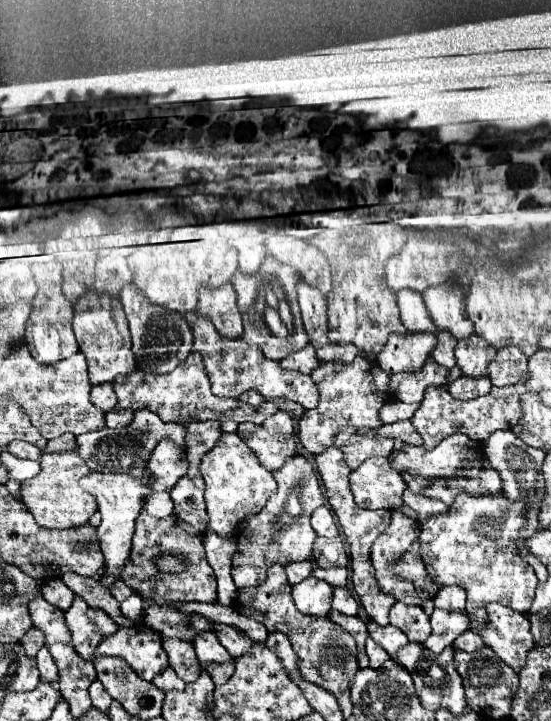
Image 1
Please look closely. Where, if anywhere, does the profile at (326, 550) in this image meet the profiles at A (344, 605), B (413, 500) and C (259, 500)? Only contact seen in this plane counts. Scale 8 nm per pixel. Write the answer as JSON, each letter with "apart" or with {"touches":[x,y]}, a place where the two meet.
{"A":"apart","B":"apart","C":"apart"}

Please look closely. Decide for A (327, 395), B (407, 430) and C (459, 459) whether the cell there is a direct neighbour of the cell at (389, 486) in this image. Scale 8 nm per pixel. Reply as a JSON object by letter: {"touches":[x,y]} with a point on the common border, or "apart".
{"A":{"touches":[366,459]},"B":"apart","C":{"touches":[393,466]}}

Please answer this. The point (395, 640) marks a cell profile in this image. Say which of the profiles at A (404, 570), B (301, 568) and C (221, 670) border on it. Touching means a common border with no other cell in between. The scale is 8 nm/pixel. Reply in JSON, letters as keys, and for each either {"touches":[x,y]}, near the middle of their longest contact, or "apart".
{"A":"apart","B":"apart","C":"apart"}

